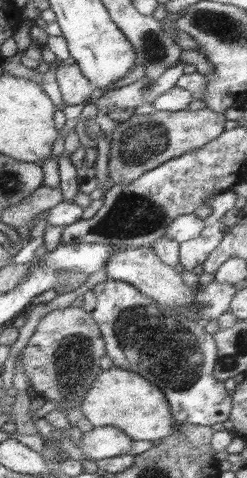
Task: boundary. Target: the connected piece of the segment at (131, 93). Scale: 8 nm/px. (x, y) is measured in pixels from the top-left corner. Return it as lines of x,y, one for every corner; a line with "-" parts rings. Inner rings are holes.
179,62
170,66
157,80
142,77
137,82
111,90
95,101
98,110
113,110
113,108
136,109
145,103
154,105
157,98
177,85
177,80
184,76
185,63

